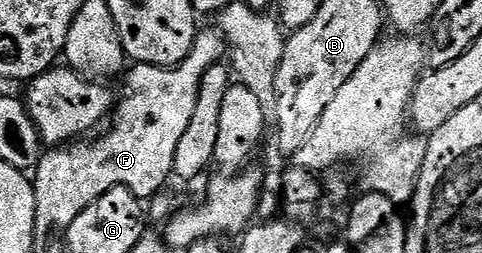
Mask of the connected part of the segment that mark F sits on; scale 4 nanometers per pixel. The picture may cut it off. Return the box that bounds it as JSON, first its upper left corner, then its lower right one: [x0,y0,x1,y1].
[32,30,226,236]

